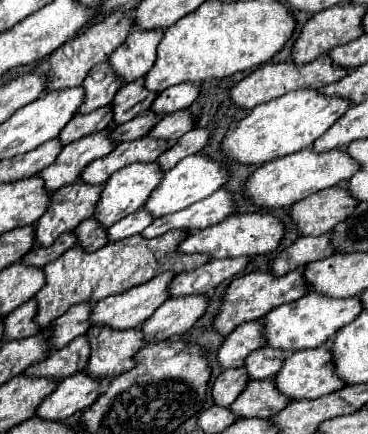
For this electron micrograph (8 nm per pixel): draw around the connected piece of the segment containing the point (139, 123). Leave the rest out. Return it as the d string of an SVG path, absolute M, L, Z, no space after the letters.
M146 111L144 115L138 115L136 119L118 125L118 129L114 131L114 141L130 141L142 135L148 135L152 131L152 125L158 123L160 117L154 111Z

